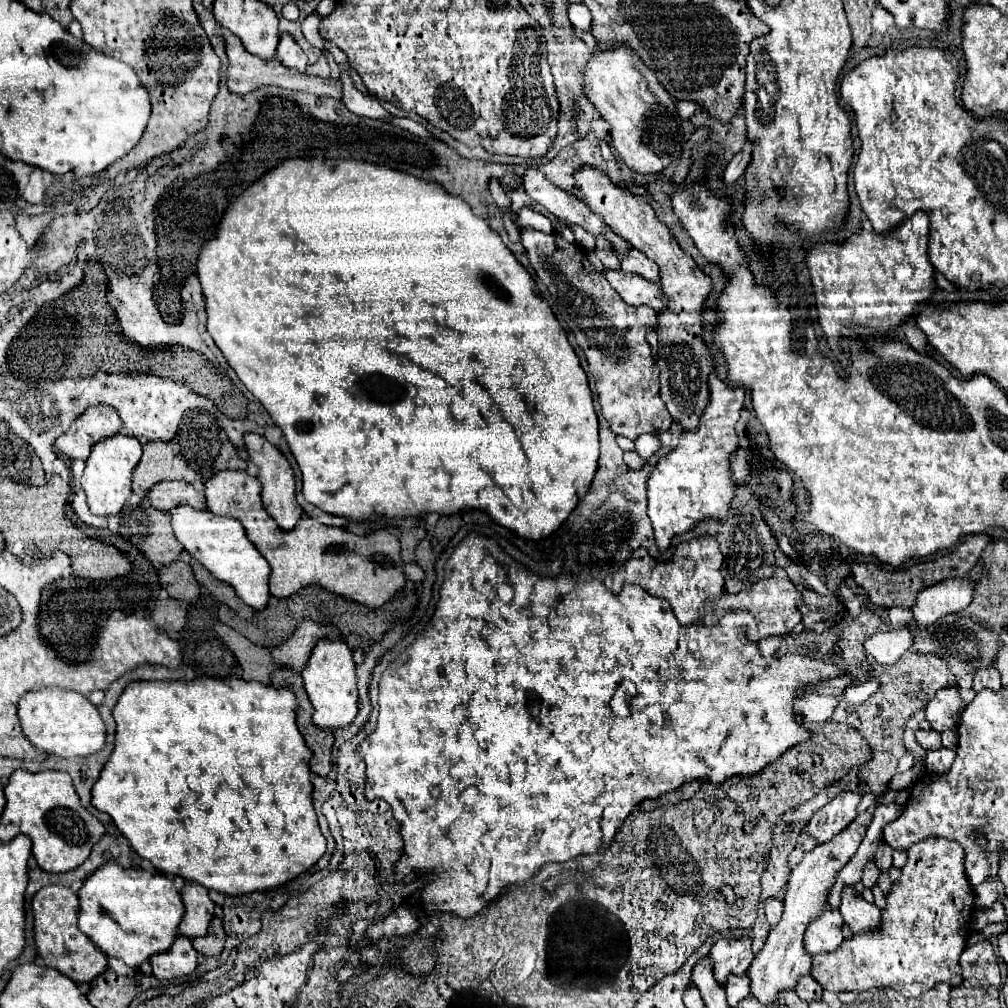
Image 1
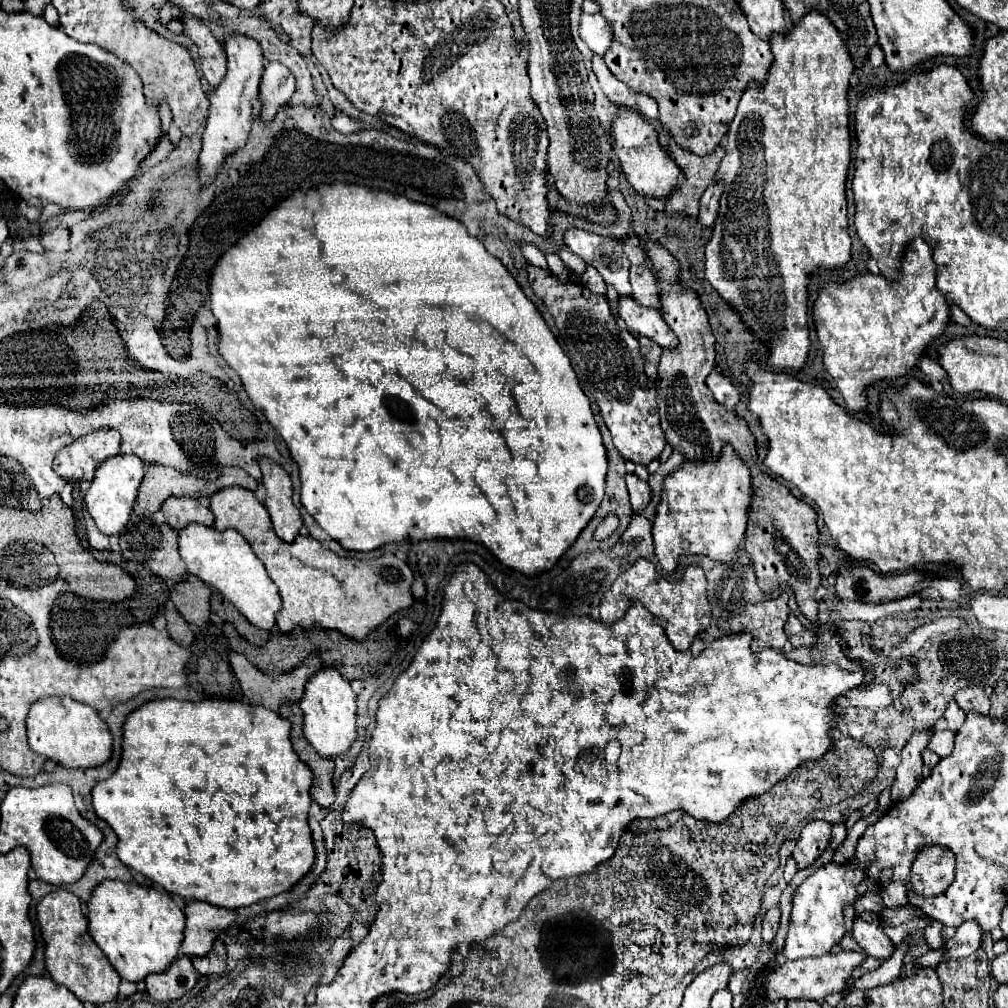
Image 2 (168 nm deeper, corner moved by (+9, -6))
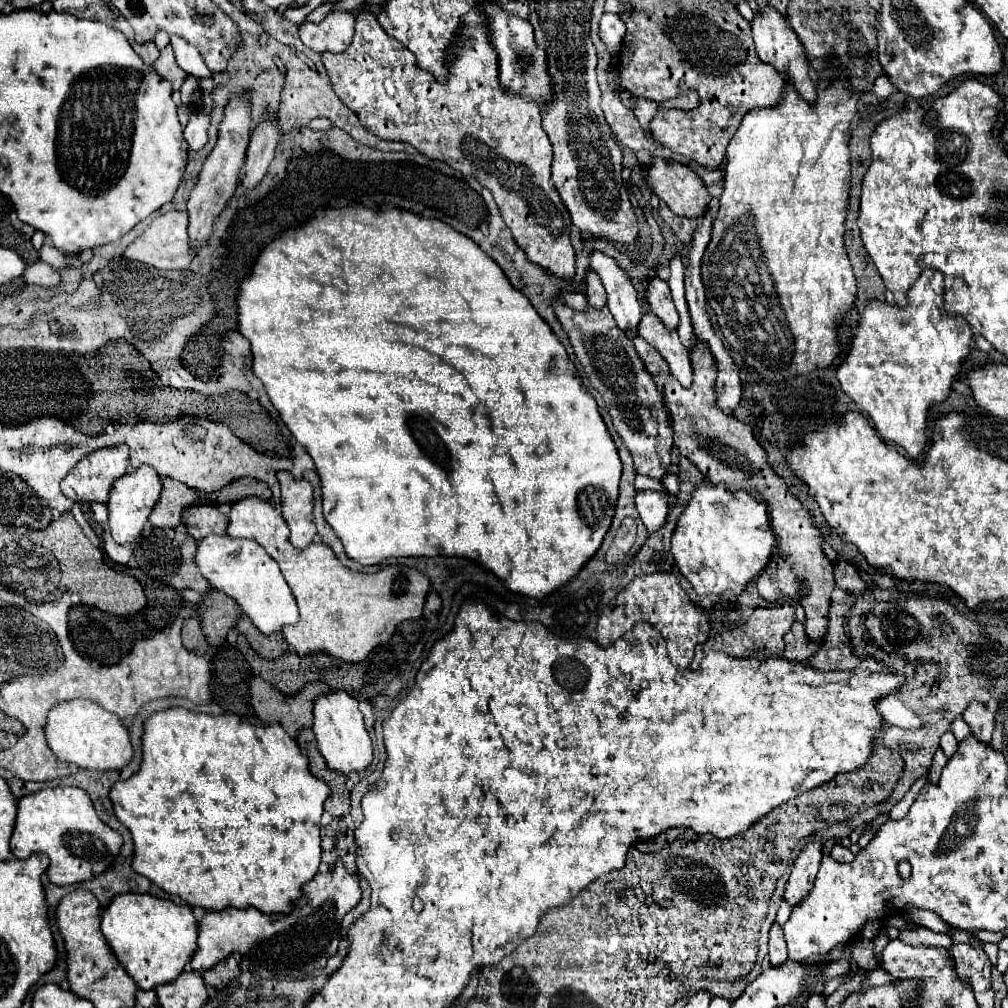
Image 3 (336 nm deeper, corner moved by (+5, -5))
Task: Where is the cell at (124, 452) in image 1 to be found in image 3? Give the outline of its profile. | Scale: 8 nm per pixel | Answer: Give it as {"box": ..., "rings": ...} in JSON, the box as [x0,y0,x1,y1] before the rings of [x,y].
{"box":[107,465,161,543],"rings":[[[141,465],[133,473],[125,473],[119,479],[115,479],[113,489],[109,491],[107,511],[109,511],[109,529],[117,543],[131,543],[141,535],[143,525],[153,509],[153,503],[159,497],[159,491],[161,491],[161,479],[151,465]]]}

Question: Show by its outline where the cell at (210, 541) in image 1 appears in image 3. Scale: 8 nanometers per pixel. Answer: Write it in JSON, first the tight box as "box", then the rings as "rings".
{"box":[195,535,299,633],"rings":[[[207,535],[203,539],[197,541],[197,555],[195,555],[195,563],[201,571],[201,575],[219,591],[227,593],[231,599],[235,599],[239,603],[239,607],[243,609],[243,613],[255,623],[255,627],[261,633],[275,633],[281,631],[283,625],[293,625],[293,619],[299,617],[297,613],[297,603],[295,597],[287,585],[287,581],[283,579],[277,563],[265,553],[265,549],[253,541],[253,539],[235,539],[229,535]]]}

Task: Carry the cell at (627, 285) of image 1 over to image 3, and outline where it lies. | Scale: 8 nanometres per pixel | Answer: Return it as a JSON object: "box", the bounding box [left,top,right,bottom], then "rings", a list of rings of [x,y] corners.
{"box":[637,313,691,387],"rings":[[[645,313],[639,321],[637,333],[651,343],[669,363],[671,375],[683,385],[689,387],[691,385],[691,363],[689,363],[689,355],[687,349],[683,347],[683,343],[679,341],[677,331],[669,331],[665,329],[665,325],[661,325],[661,321],[657,321],[657,317],[653,313]]]}

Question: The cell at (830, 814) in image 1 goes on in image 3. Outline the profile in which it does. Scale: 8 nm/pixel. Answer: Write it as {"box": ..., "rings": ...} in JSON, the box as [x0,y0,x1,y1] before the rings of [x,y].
{"box":[785,839,823,907],"rings":[[[817,839],[809,841],[797,855],[791,869],[791,877],[785,887],[785,899],[791,907],[797,905],[797,901],[801,901],[801,897],[805,897],[805,893],[809,893],[809,889],[813,887],[821,857],[823,857],[823,843]]]}

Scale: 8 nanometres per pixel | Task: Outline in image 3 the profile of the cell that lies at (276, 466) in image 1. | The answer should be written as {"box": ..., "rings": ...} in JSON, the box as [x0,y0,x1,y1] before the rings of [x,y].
{"box":[277,471,317,549],"rings":[[[289,471],[277,473],[279,485],[281,485],[281,507],[283,507],[283,519],[289,525],[289,541],[297,549],[305,549],[317,529],[313,525],[313,487],[305,479],[295,479]]]}

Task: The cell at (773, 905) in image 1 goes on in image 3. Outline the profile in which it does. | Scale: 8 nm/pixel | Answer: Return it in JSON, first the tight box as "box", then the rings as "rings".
{"box":[769,921,787,965],"rings":[[[775,921],[769,931],[769,961],[771,965],[781,965],[787,961],[787,947],[783,937],[783,927]]]}

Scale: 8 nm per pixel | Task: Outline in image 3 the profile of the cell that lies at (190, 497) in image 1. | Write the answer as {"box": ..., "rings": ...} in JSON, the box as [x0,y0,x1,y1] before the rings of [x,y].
{"box":[181,505,227,539],"rings":[[[191,505],[191,507],[185,507],[183,509],[183,515],[181,515],[185,527],[187,527],[187,533],[195,539],[201,539],[209,533],[225,533],[227,529],[227,517],[221,515],[217,511],[215,505]]]}

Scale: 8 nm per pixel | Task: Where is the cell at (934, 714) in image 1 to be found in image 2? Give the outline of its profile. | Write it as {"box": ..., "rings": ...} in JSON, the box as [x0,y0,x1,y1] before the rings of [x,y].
{"box":[891,730,931,802],"rings":[[[923,730],[923,732],[917,732],[903,748],[901,762],[897,766],[897,778],[895,778],[895,784],[891,786],[893,802],[905,800],[915,790],[915,786],[923,780],[923,776],[921,776],[921,768],[923,768],[921,752],[927,748],[929,740],[931,740],[931,732]]]}

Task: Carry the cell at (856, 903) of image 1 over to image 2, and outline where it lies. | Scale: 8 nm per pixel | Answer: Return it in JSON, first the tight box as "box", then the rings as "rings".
{"box":[853,918,895,962],"rings":[[[857,918],[853,924],[853,938],[857,940],[859,946],[863,946],[863,950],[867,950],[869,956],[881,962],[889,960],[895,950],[895,944],[887,938],[879,924],[867,924],[861,918]]]}

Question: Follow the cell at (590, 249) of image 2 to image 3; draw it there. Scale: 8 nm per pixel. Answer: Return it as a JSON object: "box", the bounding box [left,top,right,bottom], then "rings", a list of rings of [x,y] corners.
{"box":[589,249,641,339],"rings":[[[593,249],[589,253],[591,269],[597,271],[597,275],[603,281],[603,287],[607,291],[607,305],[611,315],[615,317],[617,325],[629,333],[633,339],[637,335],[637,323],[641,319],[641,305],[637,299],[637,289],[633,287],[631,277],[625,269],[619,267],[619,263],[605,255],[603,251]]]}

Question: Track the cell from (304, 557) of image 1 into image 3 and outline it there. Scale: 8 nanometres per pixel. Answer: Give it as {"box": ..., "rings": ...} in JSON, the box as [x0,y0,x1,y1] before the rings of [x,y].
{"box":[227,497,429,663],"rings":[[[245,497],[231,505],[227,535],[255,539],[277,561],[299,605],[299,621],[291,627],[283,627],[283,635],[287,643],[299,655],[311,655],[317,651],[325,651],[347,663],[363,661],[369,655],[369,651],[373,651],[377,645],[383,645],[391,639],[395,627],[401,621],[419,619],[423,613],[423,603],[429,593],[429,579],[423,573],[419,573],[417,569],[405,567],[405,565],[403,565],[403,575],[401,575],[401,565],[387,565],[387,567],[381,567],[377,573],[357,573],[357,571],[343,567],[341,561],[331,551],[331,547],[323,543],[311,543],[309,549],[299,551],[289,543],[289,529],[281,513],[275,511],[275,507],[269,501],[263,501],[259,497]]]}

